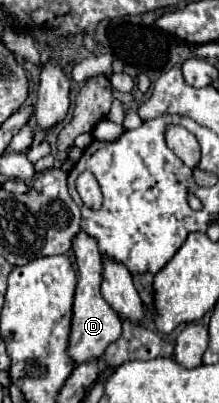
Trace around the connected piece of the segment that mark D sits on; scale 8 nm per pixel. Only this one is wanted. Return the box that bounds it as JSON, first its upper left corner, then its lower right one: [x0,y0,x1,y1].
[69,230,121,364]

